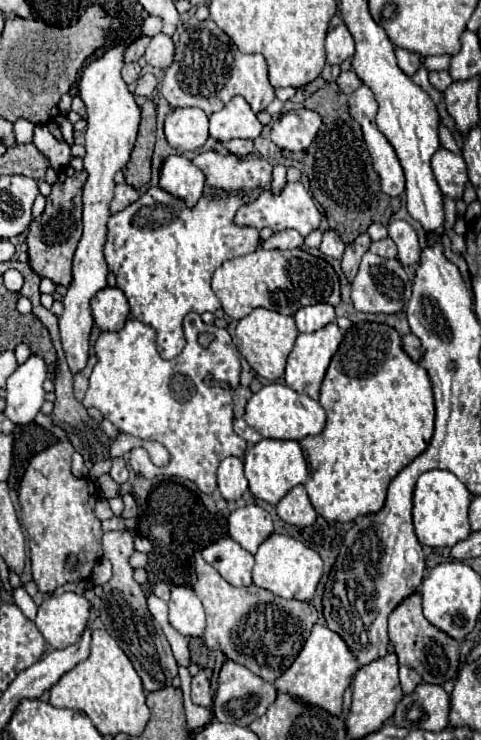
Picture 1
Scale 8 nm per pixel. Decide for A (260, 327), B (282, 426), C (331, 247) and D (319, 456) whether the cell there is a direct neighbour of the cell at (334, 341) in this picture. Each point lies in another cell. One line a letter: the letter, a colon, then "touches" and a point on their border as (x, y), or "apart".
A: touches (288, 355)
B: touches (298, 391)
C: apart
D: touches (328, 365)

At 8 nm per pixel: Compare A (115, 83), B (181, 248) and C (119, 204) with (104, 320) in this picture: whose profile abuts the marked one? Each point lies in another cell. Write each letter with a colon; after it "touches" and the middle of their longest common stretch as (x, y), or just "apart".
A: touches (90, 304)
B: touches (126, 298)
C: apart

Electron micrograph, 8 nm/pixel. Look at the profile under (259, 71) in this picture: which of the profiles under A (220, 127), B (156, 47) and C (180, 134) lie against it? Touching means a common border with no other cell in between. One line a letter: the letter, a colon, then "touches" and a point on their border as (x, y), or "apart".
A: touches (231, 99)
B: touches (173, 56)
C: touches (192, 106)

